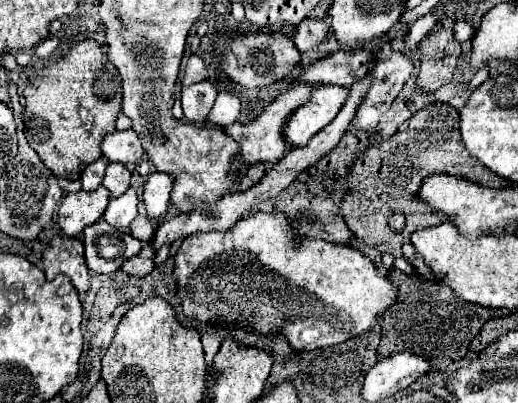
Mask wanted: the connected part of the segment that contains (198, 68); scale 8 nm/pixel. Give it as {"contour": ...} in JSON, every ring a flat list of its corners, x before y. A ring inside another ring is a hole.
{"contour":[[193,54,189,58,189,62,187,62,187,70,185,70,183,84,189,86,189,84,195,84,195,82,203,82,203,80,209,80,209,68,207,68,207,64,201,58,197,58]]}

